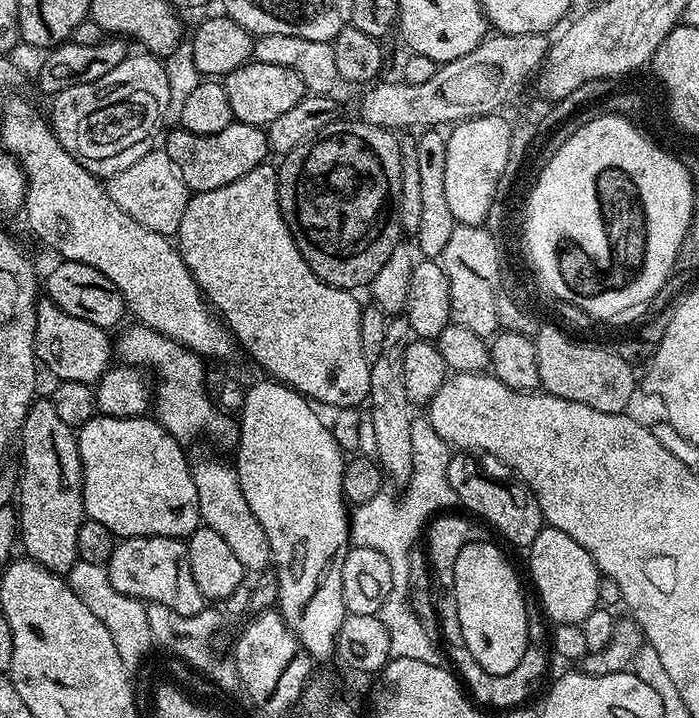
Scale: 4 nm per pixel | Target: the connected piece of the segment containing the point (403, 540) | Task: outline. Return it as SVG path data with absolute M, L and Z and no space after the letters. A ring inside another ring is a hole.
M416 418L412 421L413 430L413 472L403 489L404 497L397 504L388 504L381 512L368 512L367 507L360 506L351 513L350 516L350 540L357 548L373 548L382 554L390 562L391 570L391 592L387 595L386 602L382 604L379 610L380 621L389 631L391 654L394 658L415 658L420 662L428 662L430 665L439 667L442 663L442 654L438 647L432 642L433 635L427 630L419 617L417 616L412 601L410 600L409 578L411 568L410 555L417 547L416 539L421 539L426 525L432 517L443 513L445 510L452 510L457 507L458 501L454 486L450 486L448 477L448 461L450 459L450 446L434 430L434 426L429 424L427 419Z

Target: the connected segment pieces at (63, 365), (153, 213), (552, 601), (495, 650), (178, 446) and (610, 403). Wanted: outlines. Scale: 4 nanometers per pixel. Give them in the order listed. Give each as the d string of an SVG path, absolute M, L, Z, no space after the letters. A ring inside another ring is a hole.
M41 299L36 305L36 358L41 365L48 364L57 381L70 380L95 385L114 360L108 336L105 329L86 322L86 318L74 318L74 314L66 314L66 310L50 299Z
M163 150L148 152L134 166L126 166L126 170L117 176L109 176L106 180L108 197L134 222L146 226L150 230L160 232L163 236L172 238L180 231L182 214L186 214L186 206L190 199L190 189L178 171L178 165L170 159L170 154Z
M546 526L538 538L534 538L527 556L536 592L540 595L540 604L545 614L552 619L551 623L583 624L584 619L600 604L598 586L602 573L592 560L592 555L578 546L574 538L562 534L562 530Z
M487 539L479 540L473 544L464 544L462 550L458 550L458 558L452 567L454 574L454 586L451 595L458 610L458 626L462 630L462 638L466 642L466 650L491 676L508 676L522 662L528 643L528 604L524 601L524 588L520 585L520 576L512 569L510 561L504 557L504 552L496 544L488 544Z
M147 415L127 416L126 418L114 418L113 416L93 416L90 422L86 422L78 430L76 438L78 450L80 451L80 465L84 475L84 514L87 519L94 522L102 522L106 530L110 530L112 535L117 538L127 538L129 536L175 536L177 538L187 538L201 527L200 507L198 506L198 490L194 486L192 477L193 465L188 464L188 456L185 445L171 436L170 433L160 425L155 418Z
M541 327L534 337L538 354L540 388L547 395L557 396L603 412L623 413L630 394L638 386L637 373L617 353L596 351L588 342L579 344L556 328Z

